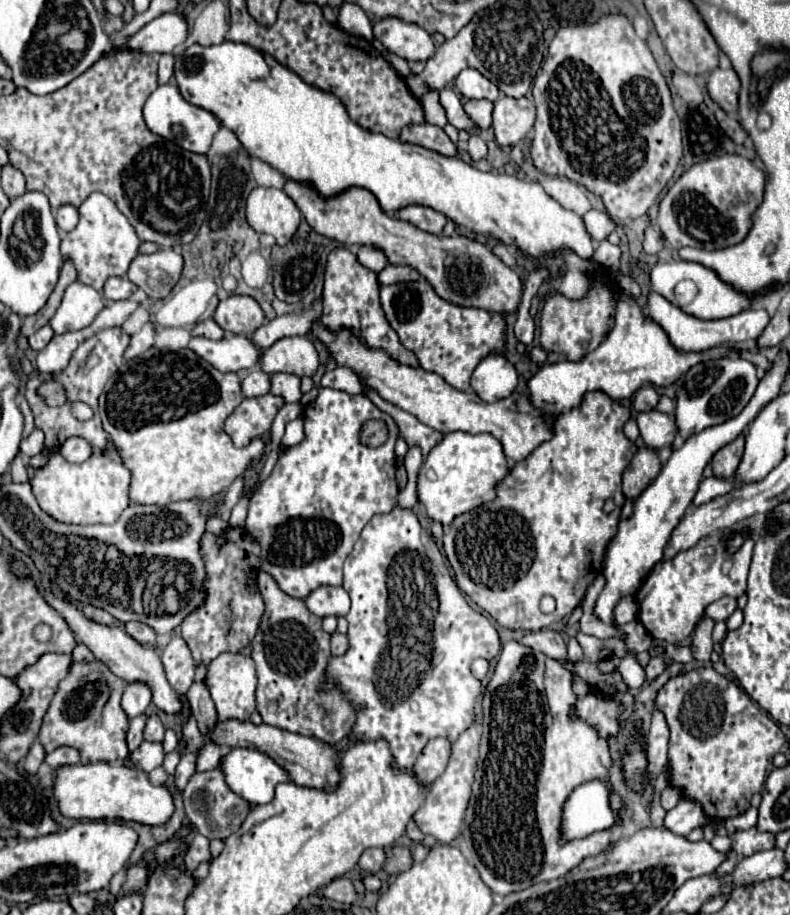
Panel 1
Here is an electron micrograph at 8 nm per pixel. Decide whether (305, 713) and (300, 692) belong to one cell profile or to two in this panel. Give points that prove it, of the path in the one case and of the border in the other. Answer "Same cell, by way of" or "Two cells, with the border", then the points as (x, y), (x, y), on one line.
Same cell, by way of (304, 712), (302, 702)

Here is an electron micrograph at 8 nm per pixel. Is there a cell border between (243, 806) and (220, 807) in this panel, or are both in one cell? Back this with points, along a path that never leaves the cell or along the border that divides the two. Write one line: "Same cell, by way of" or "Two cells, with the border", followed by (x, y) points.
Same cell, by way of (232, 800)

